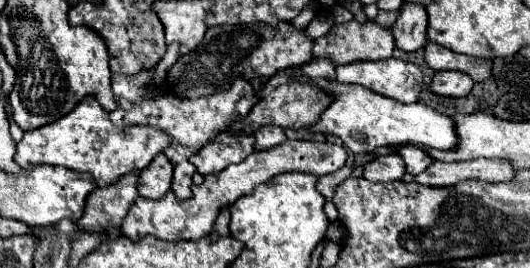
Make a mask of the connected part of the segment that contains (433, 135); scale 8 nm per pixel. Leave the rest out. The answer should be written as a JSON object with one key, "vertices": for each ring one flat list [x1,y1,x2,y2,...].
{"vertices":[[322,83,326,93,332,97,330,107,322,113,320,123,312,127,314,133,336,135,342,143,356,155,356,153,372,153,376,147,382,145,426,145,434,149,452,149,456,145,456,131,454,121,446,115,436,113,422,103,400,103,396,99,382,97,366,87,360,85,342,85,342,83]]}

